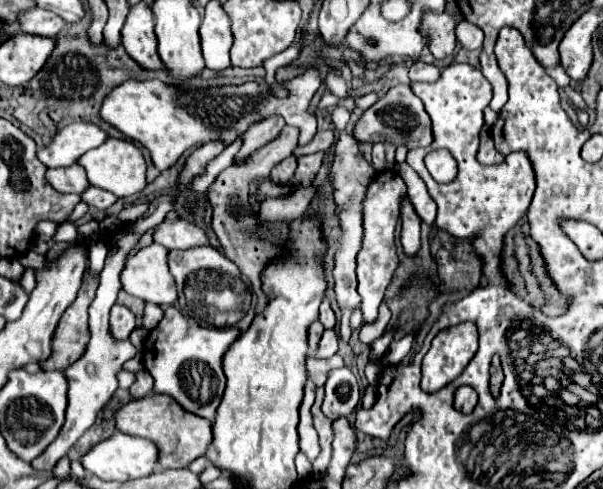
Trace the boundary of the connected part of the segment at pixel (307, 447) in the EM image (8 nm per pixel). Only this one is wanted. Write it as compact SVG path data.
M308 376L306 390L304 390L304 400L302 400L302 406L300 406L298 432L300 432L300 450L308 456L310 462L314 462L318 458L318 454L320 454L318 434L316 434L316 428L312 426L312 414L310 414L310 408L314 404L314 390L316 390L316 386Z

